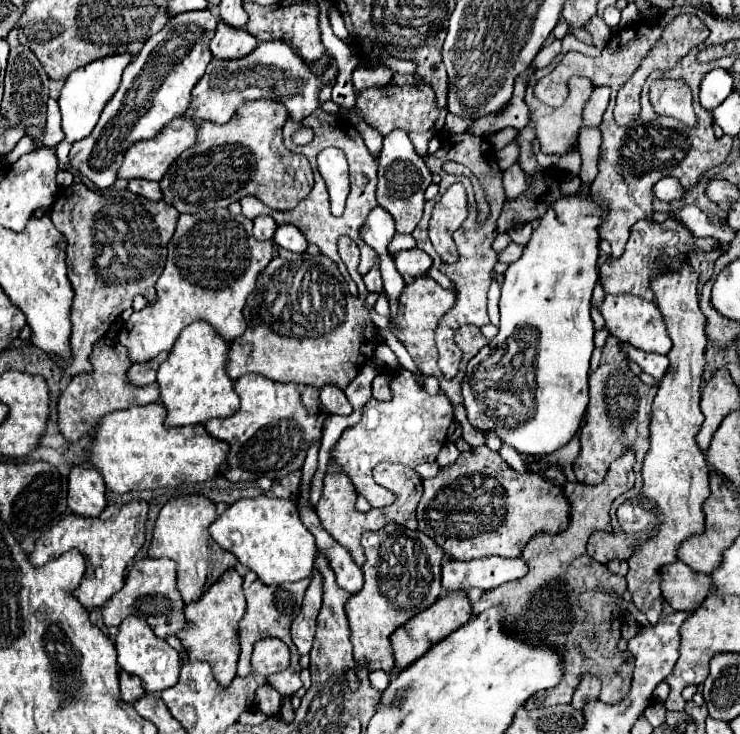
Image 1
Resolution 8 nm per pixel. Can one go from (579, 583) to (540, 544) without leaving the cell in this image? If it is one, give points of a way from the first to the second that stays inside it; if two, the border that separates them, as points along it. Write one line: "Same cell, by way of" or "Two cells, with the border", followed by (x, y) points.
Same cell, by way of (566, 577)

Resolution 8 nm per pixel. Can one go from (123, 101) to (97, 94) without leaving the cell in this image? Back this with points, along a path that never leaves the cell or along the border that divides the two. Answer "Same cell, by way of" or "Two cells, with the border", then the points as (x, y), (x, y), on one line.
Two cells, with the border (91, 134), (91, 131), (99, 122), (105, 105), (119, 90), (122, 74), (124, 74), (125, 67), (130, 62)

